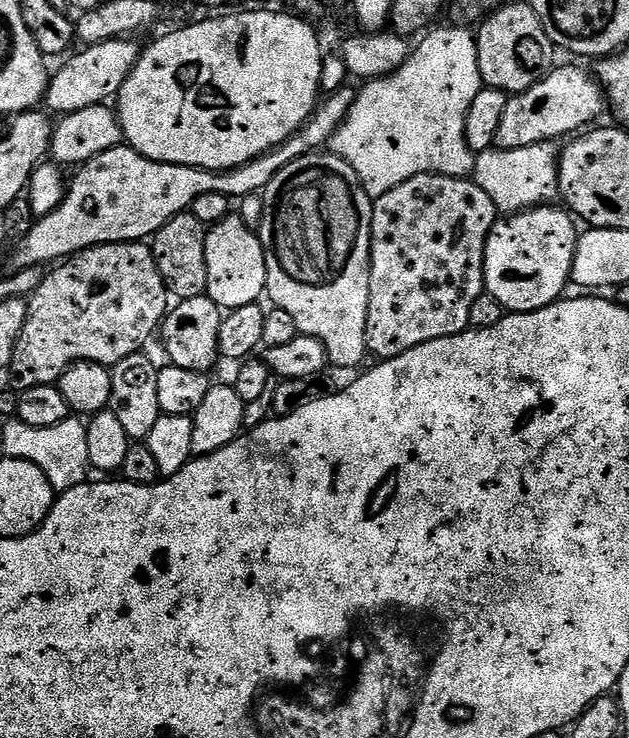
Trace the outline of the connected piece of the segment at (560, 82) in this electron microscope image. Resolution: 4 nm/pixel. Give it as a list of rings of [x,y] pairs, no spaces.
[[[553,67],[548,75],[530,86],[530,90],[515,93],[509,99],[506,111],[502,114],[502,123],[498,125],[497,149],[518,150],[522,146],[563,141],[595,125],[599,121],[596,119],[606,112],[604,90],[595,75],[588,73],[587,76],[580,68],[560,67]]]

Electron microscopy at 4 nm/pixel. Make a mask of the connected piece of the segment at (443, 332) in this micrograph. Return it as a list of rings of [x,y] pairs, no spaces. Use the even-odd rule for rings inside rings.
[[[427,172],[421,176],[402,182],[402,186],[394,186],[386,194],[375,197],[372,206],[372,265],[370,266],[370,302],[366,318],[366,338],[368,351],[380,360],[389,360],[398,354],[406,354],[406,350],[414,350],[414,346],[422,346],[422,342],[434,342],[438,338],[457,336],[468,328],[470,322],[470,306],[474,306],[474,298],[485,292],[484,287],[484,251],[490,230],[496,224],[498,213],[494,202],[490,202],[490,194],[476,184],[475,179],[462,176],[442,176],[438,172]]]

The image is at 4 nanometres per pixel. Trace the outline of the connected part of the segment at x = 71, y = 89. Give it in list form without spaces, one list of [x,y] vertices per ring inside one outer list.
[[[132,38],[107,40],[101,44],[87,45],[80,50],[84,52],[78,53],[79,51],[77,51],[75,54],[69,55],[63,61],[65,64],[57,72],[55,69],[54,75],[48,81],[47,111],[52,114],[77,112],[86,110],[90,106],[108,104],[113,98],[119,96],[120,87],[124,85],[126,78],[140,60],[142,48],[141,45],[136,45],[136,42]]]

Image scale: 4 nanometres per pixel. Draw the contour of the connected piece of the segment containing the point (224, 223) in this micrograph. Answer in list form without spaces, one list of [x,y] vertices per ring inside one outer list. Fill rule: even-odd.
[[[229,214],[206,231],[207,296],[222,310],[257,303],[268,286],[266,254],[259,235],[242,222],[239,214]]]

